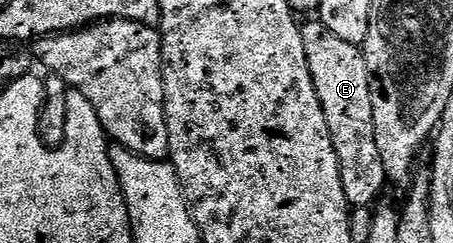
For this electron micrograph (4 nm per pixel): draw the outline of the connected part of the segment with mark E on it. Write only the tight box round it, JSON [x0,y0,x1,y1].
[302,20,389,209]

